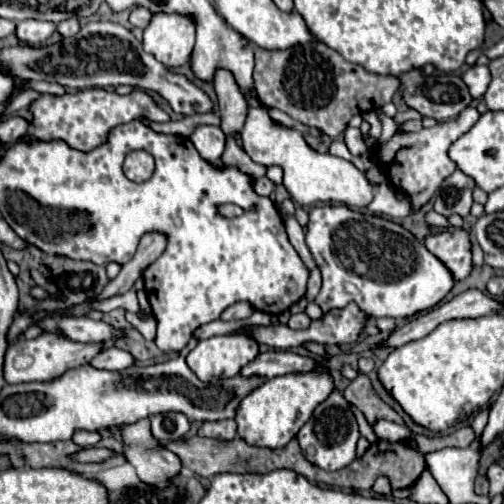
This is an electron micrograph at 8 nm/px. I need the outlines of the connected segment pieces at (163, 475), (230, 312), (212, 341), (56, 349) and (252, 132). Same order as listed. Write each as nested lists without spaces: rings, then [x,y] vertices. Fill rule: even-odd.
[[[142,419],[134,425],[122,425],[124,457],[134,465],[142,483],[154,489],[166,489],[182,469],[182,463],[168,449],[158,449],[150,433],[150,421]]]
[[[234,303],[234,305],[230,305],[228,309],[224,309],[224,311],[222,311],[220,319],[222,319],[222,321],[248,319],[252,313],[254,313],[254,309],[250,309],[250,305],[246,305],[246,303]]]
[[[220,335],[220,337],[210,337],[200,341],[188,355],[186,363],[188,367],[196,373],[200,381],[214,383],[218,379],[228,379],[240,373],[242,367],[246,367],[254,357],[258,355],[258,343],[252,341],[246,335]]]
[[[44,333],[38,339],[20,339],[18,343],[10,345],[4,355],[4,379],[8,383],[24,383],[24,381],[48,381],[54,377],[60,377],[68,369],[80,367],[90,363],[100,351],[102,343],[78,343],[64,337],[58,337],[56,333]]]
[[[248,109],[248,117],[242,127],[242,143],[254,163],[264,167],[280,165],[284,169],[284,187],[298,205],[344,203],[348,207],[368,207],[374,199],[374,185],[368,181],[364,171],[356,169],[346,159],[312,151],[300,131],[274,125],[264,109]]]

